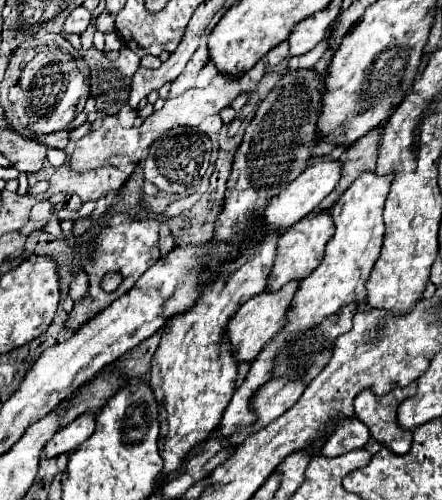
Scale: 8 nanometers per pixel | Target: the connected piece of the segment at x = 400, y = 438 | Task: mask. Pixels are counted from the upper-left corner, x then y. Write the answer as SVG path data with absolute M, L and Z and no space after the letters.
M409 384L409 386L395 386L391 392L387 392L385 396L377 396L373 390L361 390L357 396L355 396L355 416L369 428L371 436L381 442L385 448L389 448L393 454L405 454L409 452L411 448L411 432L409 430L403 430L397 426L397 406L407 398L407 396L413 396L413 392L417 390L417 384Z

